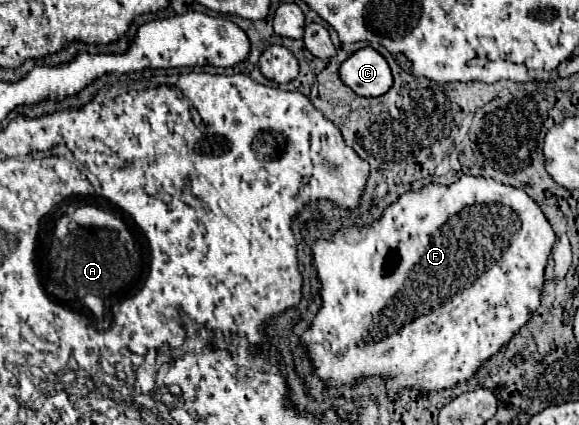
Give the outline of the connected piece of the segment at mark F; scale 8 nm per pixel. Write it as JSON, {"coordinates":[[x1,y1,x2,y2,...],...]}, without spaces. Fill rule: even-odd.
{"coordinates":[[463,175,451,185,429,183,419,191,407,191,395,203,391,203,375,223,341,229,331,239,315,239,311,245,311,253,313,253,313,267,319,279,321,307,313,323,299,337,301,345,305,345,307,359,313,363,313,373,325,383,325,389,355,385,363,377,381,377,385,379,385,391,391,403,395,403,397,395,403,389,413,389,419,395,429,395,431,391,451,389,459,383,469,381,483,367,487,359,497,355,515,337,515,333,529,321,531,313,539,307,541,287,545,283,543,273,555,239,557,239,555,231,545,219,539,203,535,203,523,189,503,185,495,179,473,177,473,175]]}

